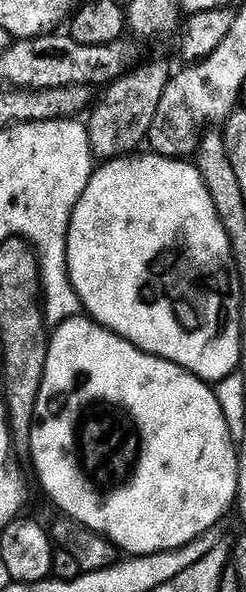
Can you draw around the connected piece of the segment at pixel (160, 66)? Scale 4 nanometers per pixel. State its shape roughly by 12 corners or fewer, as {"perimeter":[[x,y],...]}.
{"perimeter":[[166,62],[105,87],[89,111],[90,153],[125,158],[147,141]]}

